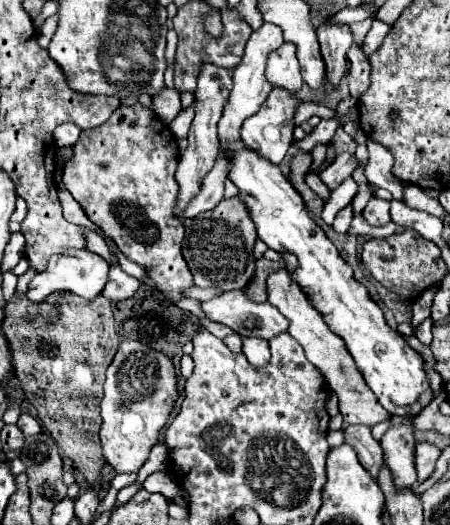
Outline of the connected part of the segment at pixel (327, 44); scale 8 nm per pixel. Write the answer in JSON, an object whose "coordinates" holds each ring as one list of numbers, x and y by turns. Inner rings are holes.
{"coordinates":[[322,23,318,27,318,41,322,49,322,59,326,63,326,81,334,87,340,85,340,79,346,71,346,53,352,45,352,33,348,25]]}

